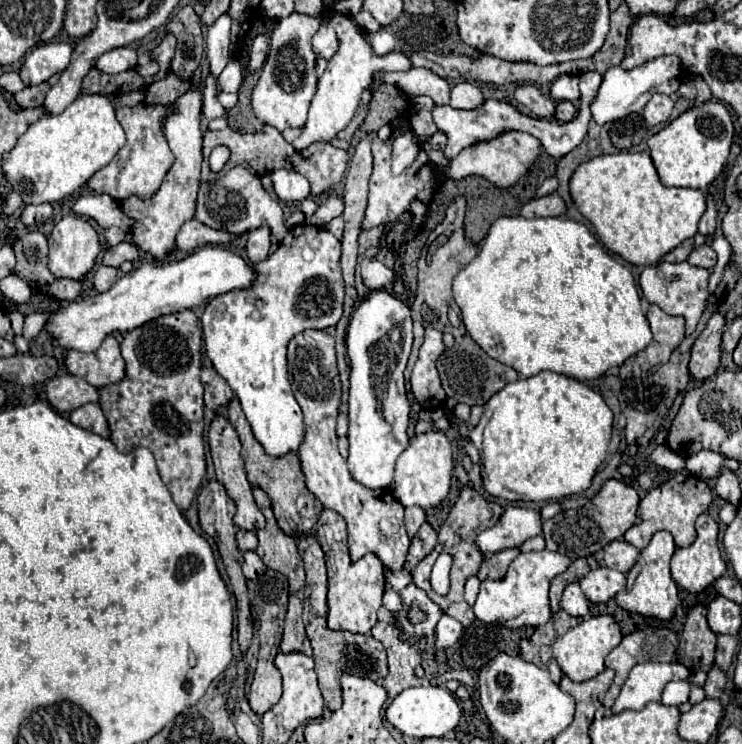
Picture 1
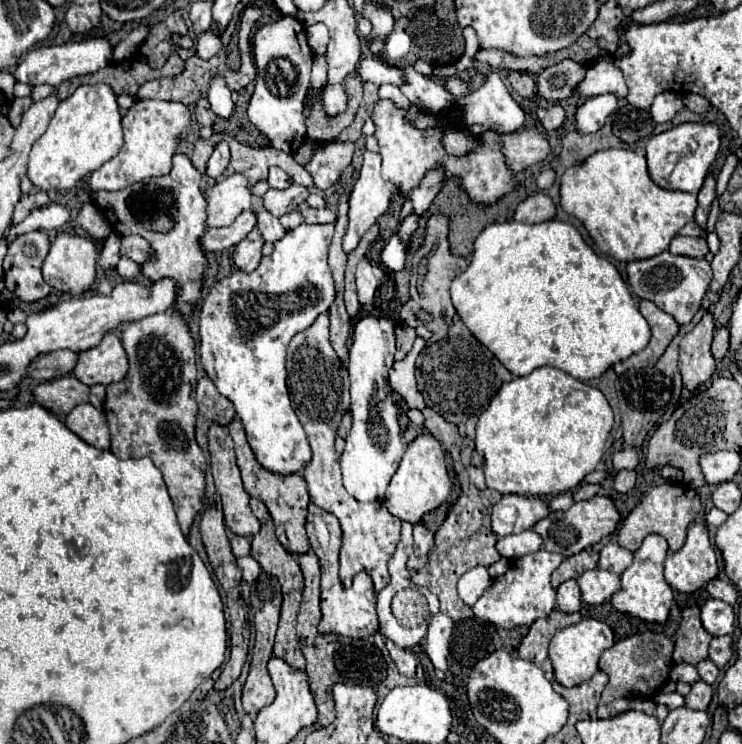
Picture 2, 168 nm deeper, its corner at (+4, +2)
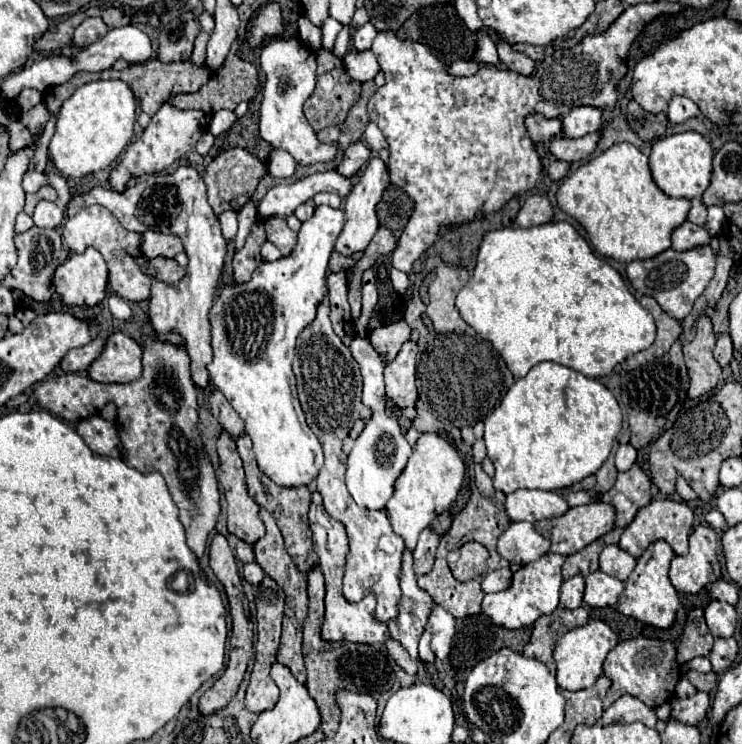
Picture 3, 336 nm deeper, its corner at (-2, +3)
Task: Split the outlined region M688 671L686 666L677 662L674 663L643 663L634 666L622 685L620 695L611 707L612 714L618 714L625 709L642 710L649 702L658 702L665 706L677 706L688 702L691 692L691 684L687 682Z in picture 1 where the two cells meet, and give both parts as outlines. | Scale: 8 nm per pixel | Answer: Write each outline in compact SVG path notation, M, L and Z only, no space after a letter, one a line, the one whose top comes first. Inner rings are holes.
M643 663L634 666L611 707L612 714L625 709L642 710L649 702L661 701L667 682L687 680L686 666L674 663Z
M687 680L667 682L661 697L661 703L665 706L677 706L688 702L691 692L691 684Z

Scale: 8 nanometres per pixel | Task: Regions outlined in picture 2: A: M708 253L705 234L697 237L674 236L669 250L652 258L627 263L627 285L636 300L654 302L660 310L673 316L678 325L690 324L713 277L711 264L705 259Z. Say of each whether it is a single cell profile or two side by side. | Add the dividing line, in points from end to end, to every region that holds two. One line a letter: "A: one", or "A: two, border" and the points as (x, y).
A: two, border (668, 251), (674, 254), (704, 258)

